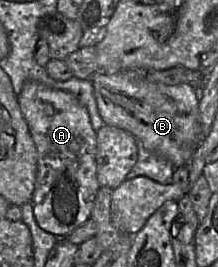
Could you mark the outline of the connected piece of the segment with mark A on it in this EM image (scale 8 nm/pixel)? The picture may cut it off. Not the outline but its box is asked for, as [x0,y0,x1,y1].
[17,81,100,238]

